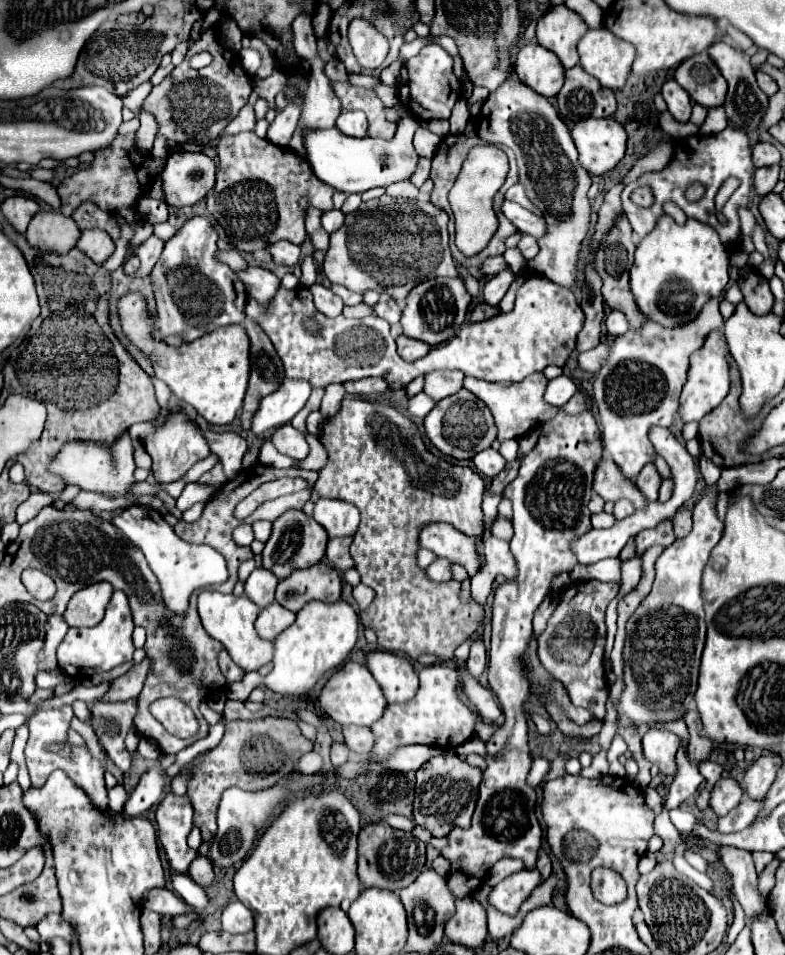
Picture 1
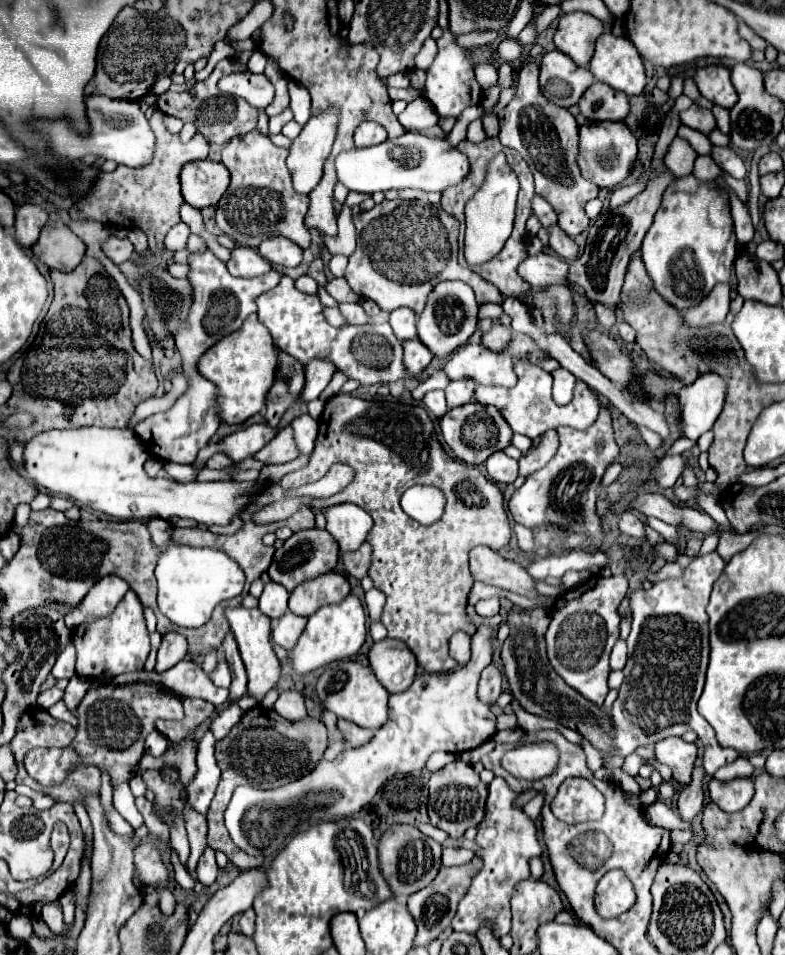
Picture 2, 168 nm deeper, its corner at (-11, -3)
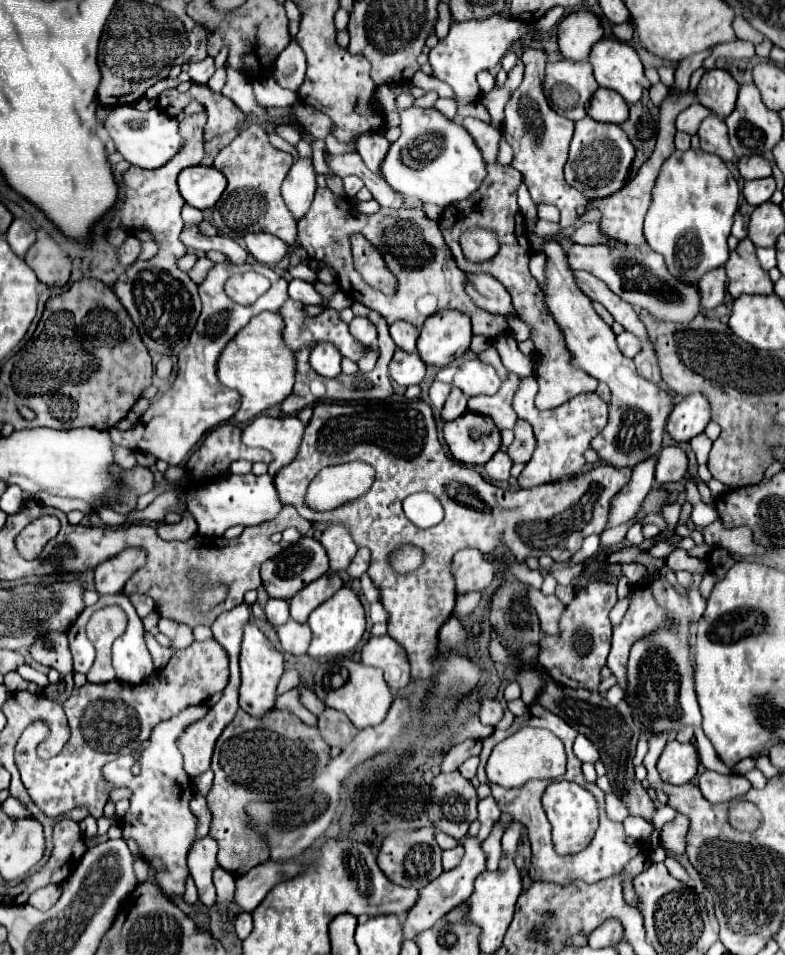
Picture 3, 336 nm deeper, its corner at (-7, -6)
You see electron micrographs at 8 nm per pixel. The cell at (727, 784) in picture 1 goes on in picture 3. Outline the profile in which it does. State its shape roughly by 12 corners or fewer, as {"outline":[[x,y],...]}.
{"outline":[[701,773],[697,783],[713,805],[751,789],[743,775]]}

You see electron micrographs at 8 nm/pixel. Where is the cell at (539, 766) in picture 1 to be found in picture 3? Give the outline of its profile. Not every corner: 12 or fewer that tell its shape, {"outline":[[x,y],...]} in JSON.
{"outline":[[502,813],[482,843],[487,870],[496,871],[502,855],[501,838],[512,822]]}

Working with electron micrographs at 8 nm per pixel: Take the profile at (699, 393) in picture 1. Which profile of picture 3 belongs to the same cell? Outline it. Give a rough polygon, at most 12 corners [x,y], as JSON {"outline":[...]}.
{"outline":[[691,393],[673,407],[667,431],[691,441],[705,431],[711,405]]}

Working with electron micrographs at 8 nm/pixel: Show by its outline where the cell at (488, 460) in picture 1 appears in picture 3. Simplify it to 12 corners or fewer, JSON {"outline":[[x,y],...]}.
{"outline":[[497,451],[487,463],[485,473],[491,481],[507,481],[511,459]]}

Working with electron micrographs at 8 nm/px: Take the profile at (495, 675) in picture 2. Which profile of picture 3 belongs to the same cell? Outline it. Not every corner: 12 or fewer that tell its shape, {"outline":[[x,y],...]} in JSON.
{"outline":[[481,699],[479,719],[485,725],[497,725],[503,707],[497,699]]}

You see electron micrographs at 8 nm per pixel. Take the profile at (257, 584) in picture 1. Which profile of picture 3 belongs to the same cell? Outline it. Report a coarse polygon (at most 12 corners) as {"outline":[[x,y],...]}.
{"outline":[[269,599],[265,615],[273,627],[289,621],[289,603]]}

